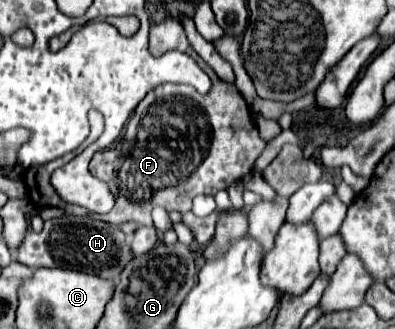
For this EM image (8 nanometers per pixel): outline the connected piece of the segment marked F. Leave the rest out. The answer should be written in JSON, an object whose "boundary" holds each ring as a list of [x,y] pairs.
{"boundary":[[[175,19],[157,23],[149,31],[151,55],[163,55],[169,49],[177,49],[199,63],[213,81],[211,93],[201,97],[189,85],[161,85],[145,95],[129,119],[131,127],[127,129],[127,135],[117,147],[97,151],[91,159],[91,173],[111,183],[117,201],[115,213],[89,213],[91,219],[101,219],[111,225],[125,221],[151,225],[151,209],[155,205],[161,205],[167,211],[187,213],[191,211],[195,195],[215,195],[219,189],[227,189],[233,181],[251,173],[255,159],[267,147],[241,93],[235,85],[221,81],[215,71],[201,61],[189,45],[183,25]]]}

